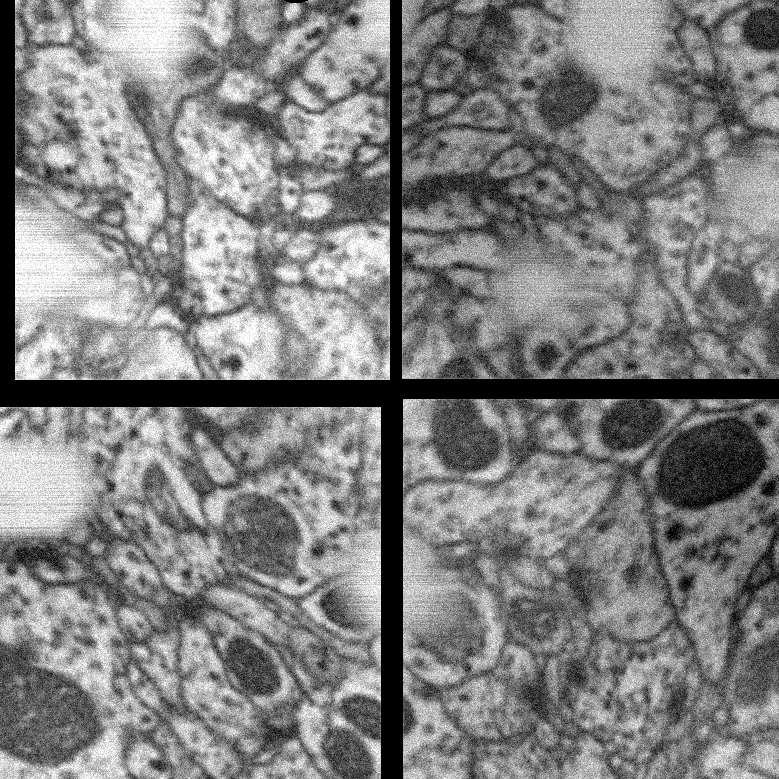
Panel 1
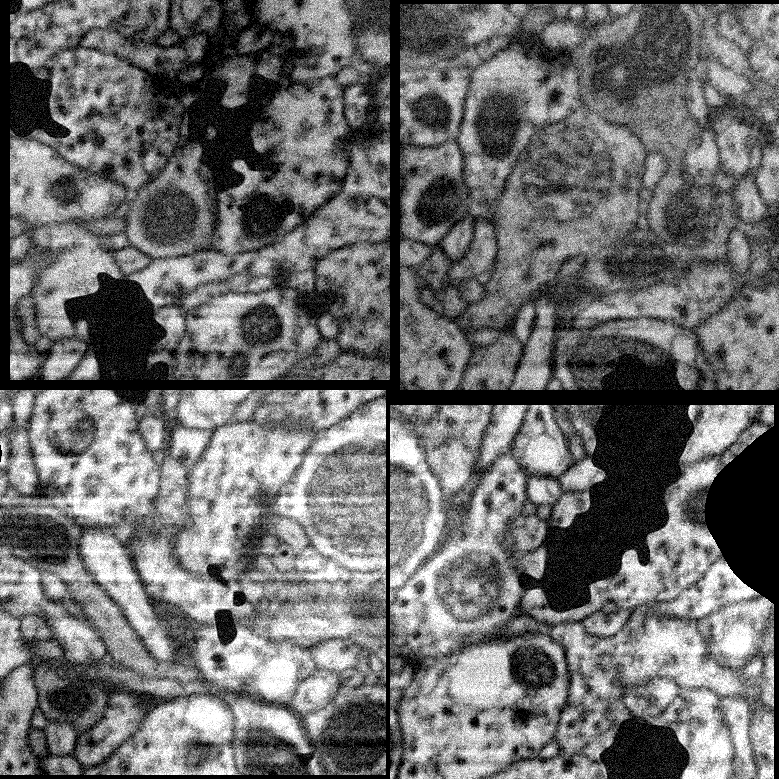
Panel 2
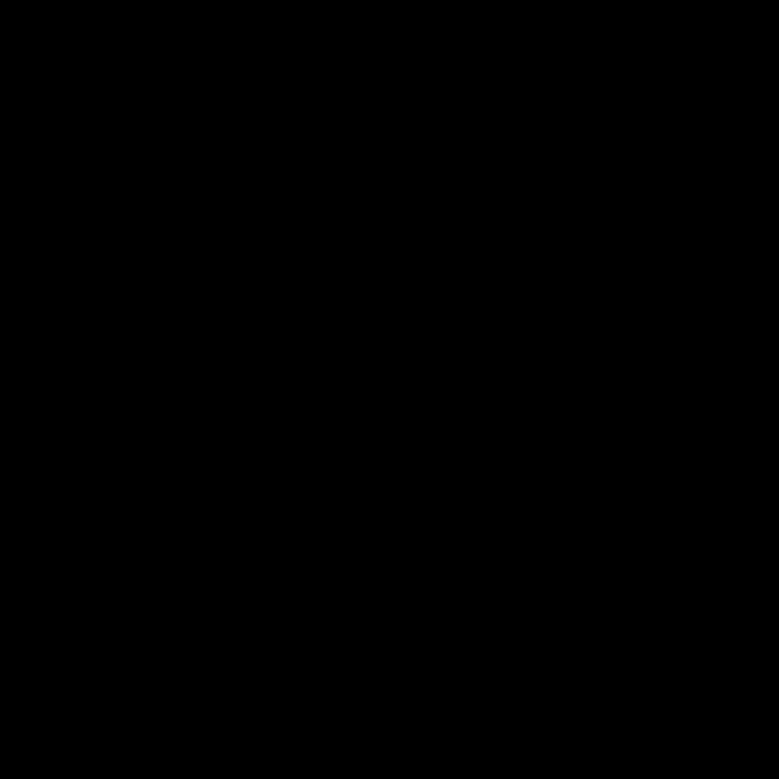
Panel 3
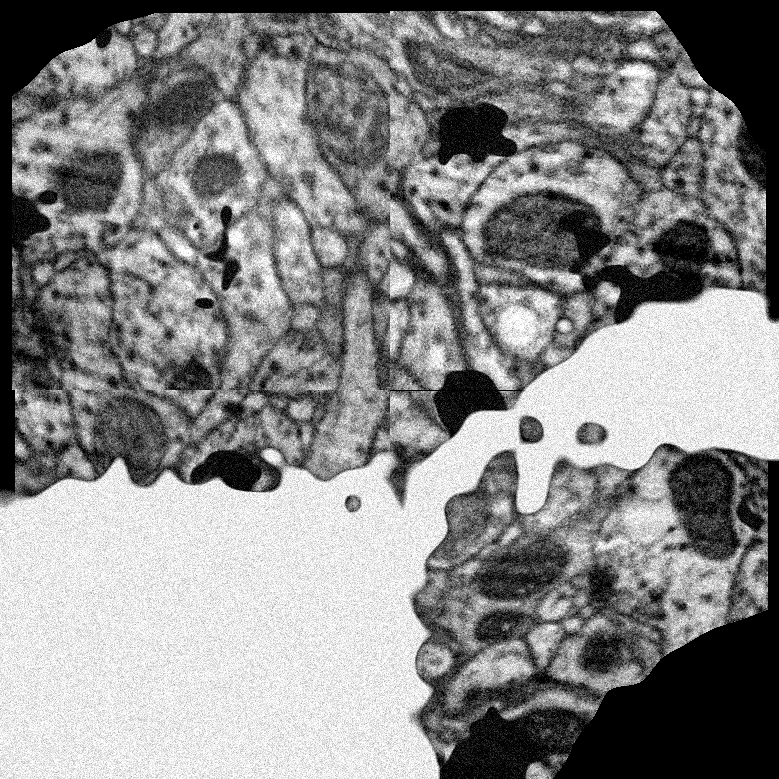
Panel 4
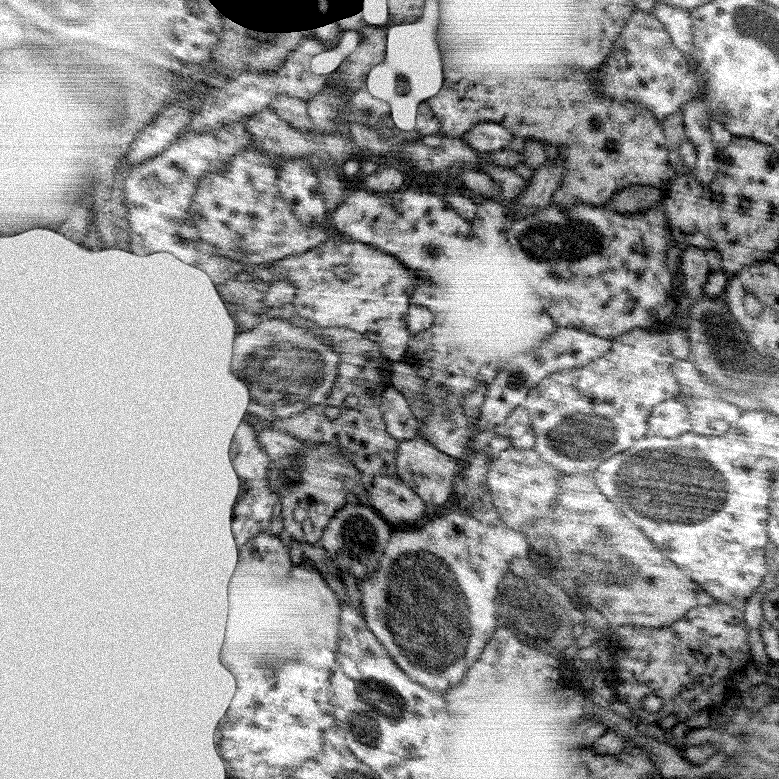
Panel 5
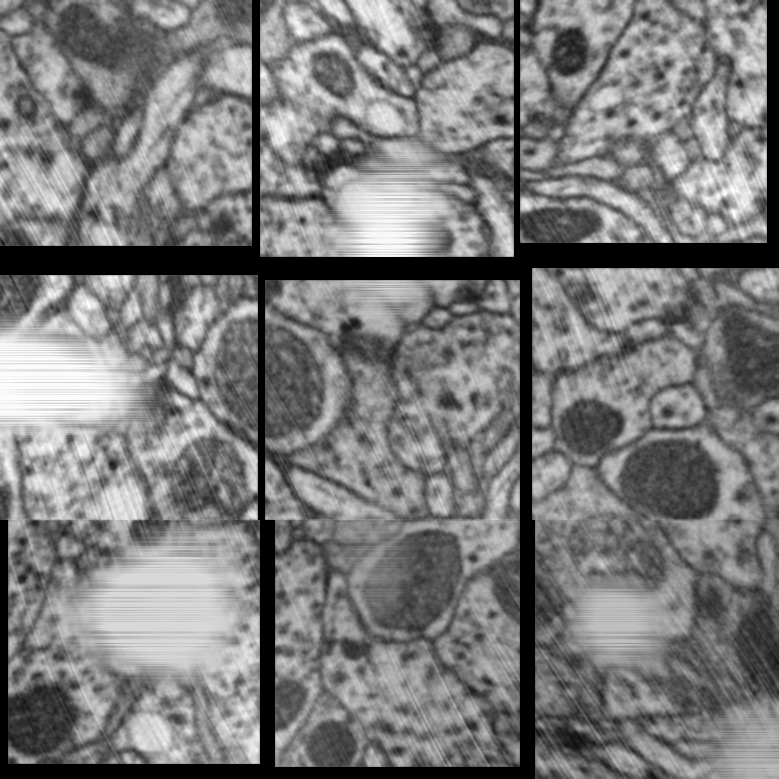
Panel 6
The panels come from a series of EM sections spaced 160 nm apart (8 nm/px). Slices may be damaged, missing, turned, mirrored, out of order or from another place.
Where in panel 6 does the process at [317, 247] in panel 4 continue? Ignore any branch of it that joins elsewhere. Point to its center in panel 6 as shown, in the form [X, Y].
[406, 587]

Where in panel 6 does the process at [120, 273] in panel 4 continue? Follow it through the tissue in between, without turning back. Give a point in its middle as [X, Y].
[619, 279]

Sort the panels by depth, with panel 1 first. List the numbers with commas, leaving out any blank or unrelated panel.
1, 5, 6, 2, 4

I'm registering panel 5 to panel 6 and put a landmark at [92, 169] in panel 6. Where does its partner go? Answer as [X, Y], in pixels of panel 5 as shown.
[61, 222]

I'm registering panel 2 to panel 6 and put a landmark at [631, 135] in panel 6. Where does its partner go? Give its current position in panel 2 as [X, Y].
[161, 134]

